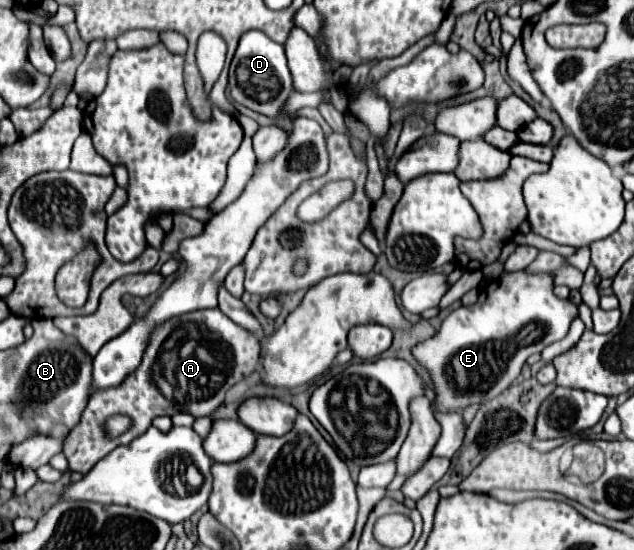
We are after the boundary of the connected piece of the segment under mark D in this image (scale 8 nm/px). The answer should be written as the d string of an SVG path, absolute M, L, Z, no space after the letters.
M259 30L245 32L239 40L237 52L229 68L229 92L233 100L259 114L279 116L279 108L289 98L291 90L293 90L293 82L291 82L291 74L287 68L283 46L273 42L267 34Z

